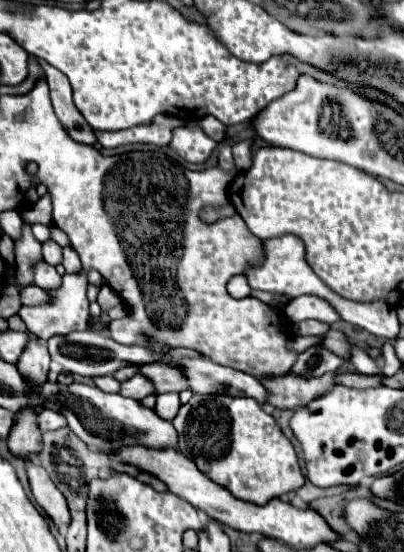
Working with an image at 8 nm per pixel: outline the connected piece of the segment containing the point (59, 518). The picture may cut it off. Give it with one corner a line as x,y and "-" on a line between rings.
25,464
25,468
27,468
29,484
31,484
37,504
47,512
47,516
53,520
57,530
63,532
71,522
65,496
57,490
57,486
53,484
45,468
41,468
39,464

